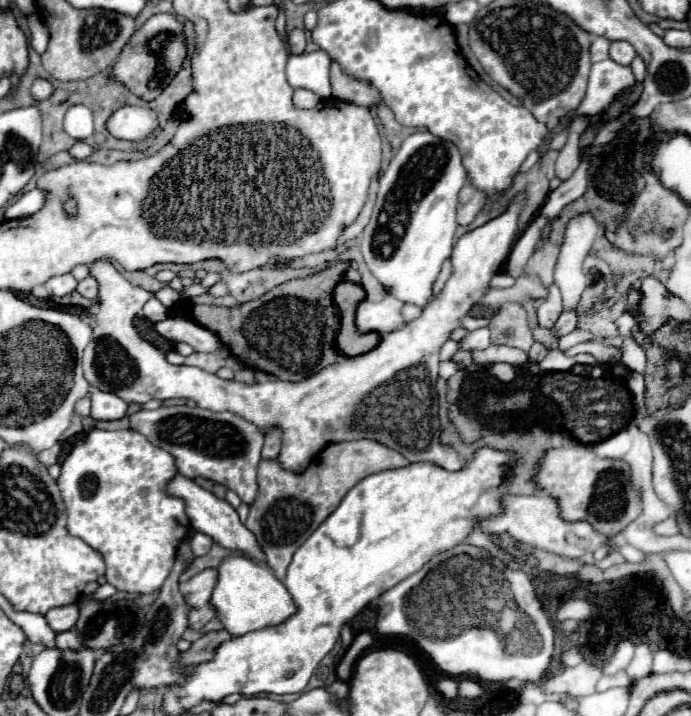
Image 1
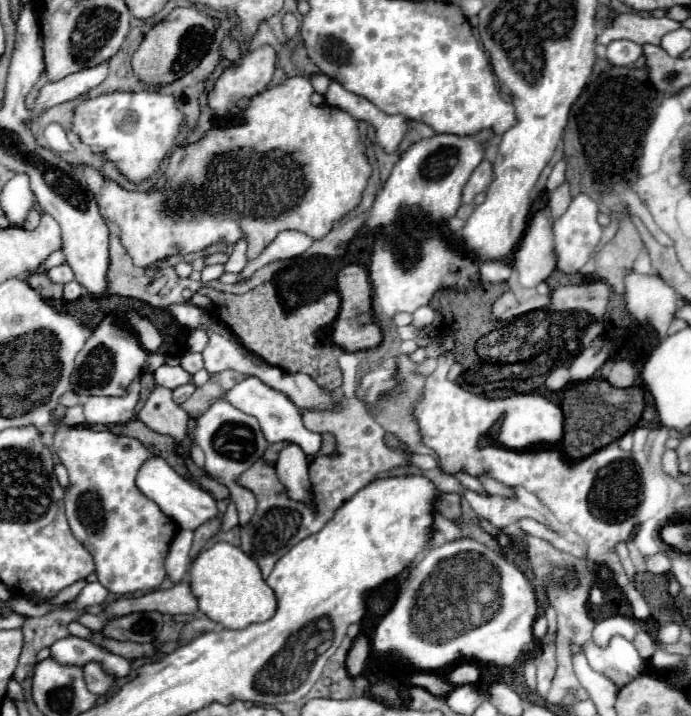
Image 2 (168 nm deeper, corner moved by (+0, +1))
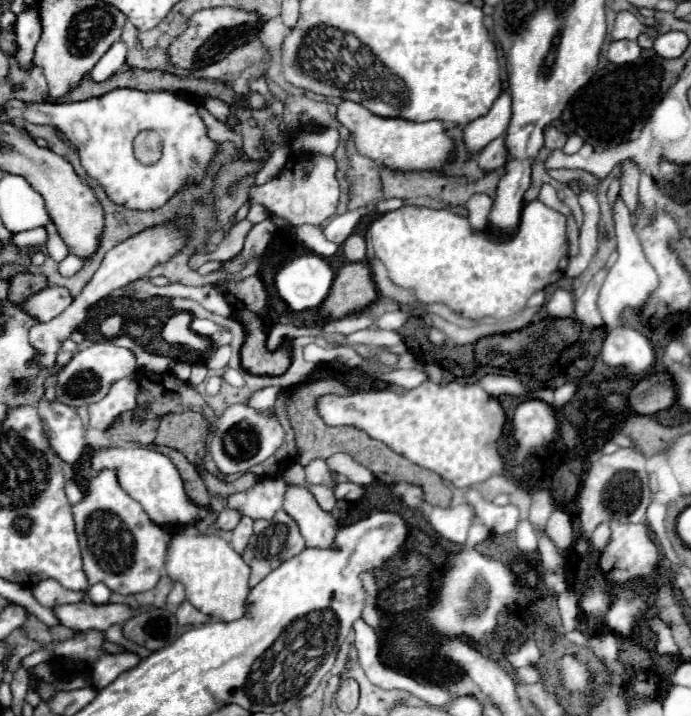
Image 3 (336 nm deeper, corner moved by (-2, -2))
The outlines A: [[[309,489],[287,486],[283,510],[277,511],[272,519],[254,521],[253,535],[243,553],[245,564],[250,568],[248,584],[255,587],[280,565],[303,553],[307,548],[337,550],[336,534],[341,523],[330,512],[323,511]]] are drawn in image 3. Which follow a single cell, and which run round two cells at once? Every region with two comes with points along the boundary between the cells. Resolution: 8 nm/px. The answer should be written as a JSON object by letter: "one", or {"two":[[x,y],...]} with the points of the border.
{"A":{"two":[[282,510],[296,523],[296,528],[303,538],[306,548]]}}

